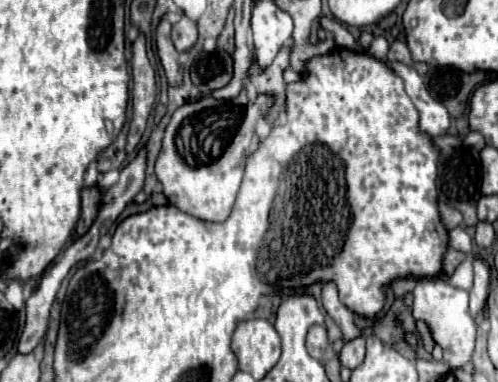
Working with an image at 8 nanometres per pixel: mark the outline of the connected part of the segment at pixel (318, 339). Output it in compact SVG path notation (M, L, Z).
M313 325L307 333L307 351L311 357L321 359L327 349L327 329L323 325Z

